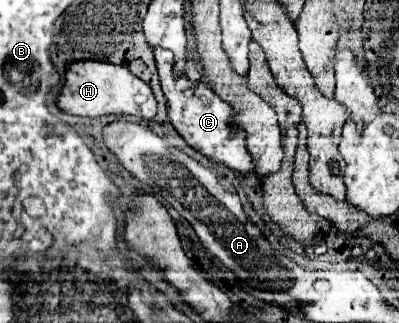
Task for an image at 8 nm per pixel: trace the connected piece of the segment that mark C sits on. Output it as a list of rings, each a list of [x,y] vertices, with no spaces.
[[[158,46],[158,48],[154,48],[154,56],[156,56],[158,74],[160,74],[160,84],[162,84],[166,100],[168,100],[168,108],[170,108],[168,118],[174,124],[174,128],[180,132],[180,136],[194,150],[202,152],[206,158],[210,158],[218,164],[224,164],[238,174],[252,174],[254,158],[246,150],[246,132],[234,124],[234,116],[236,116],[234,108],[228,102],[224,102],[222,98],[218,98],[214,88],[210,84],[204,84],[204,80],[192,82],[186,78],[184,72],[180,76],[176,76],[174,68],[172,68],[174,60],[172,60],[170,50],[162,50]]]

